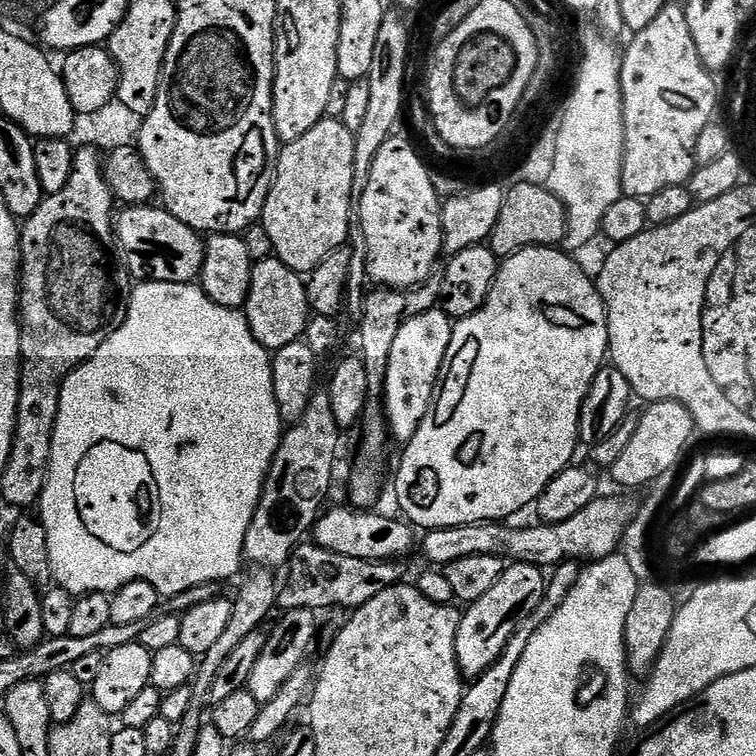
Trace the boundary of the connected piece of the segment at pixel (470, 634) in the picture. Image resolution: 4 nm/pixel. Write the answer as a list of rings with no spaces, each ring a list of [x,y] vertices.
[[[509,563],[504,573],[474,603],[463,609],[456,635],[456,661],[464,678],[481,676],[506,650],[506,642],[515,634],[516,627],[528,613],[534,611],[544,596],[546,576],[532,564]]]

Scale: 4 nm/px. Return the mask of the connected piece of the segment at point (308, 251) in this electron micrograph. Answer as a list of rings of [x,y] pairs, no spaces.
[[[325,118],[319,120],[314,126],[314,130],[306,130],[306,134],[302,134],[302,138],[298,138],[294,142],[283,145],[279,149],[276,158],[276,175],[272,177],[272,188],[268,191],[268,197],[264,203],[264,214],[262,223],[266,234],[270,234],[270,242],[272,243],[272,251],[275,259],[282,261],[287,268],[301,274],[311,274],[322,261],[324,261],[330,253],[339,248],[345,247],[348,241],[348,223],[354,220],[354,197],[352,187],[354,186],[354,142],[356,137],[352,131],[346,127],[343,119]]]

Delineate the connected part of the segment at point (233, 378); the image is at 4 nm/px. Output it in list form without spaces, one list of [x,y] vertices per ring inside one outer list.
[[[150,280],[137,283],[131,289],[128,297],[128,313],[122,322],[122,326],[118,326],[118,330],[114,330],[114,334],[110,334],[110,338],[106,338],[106,342],[102,342],[102,346],[98,346],[98,350],[91,358],[79,364],[69,376],[64,377],[60,385],[60,405],[58,406],[58,418],[56,419],[54,434],[52,435],[52,457],[48,467],[48,481],[38,501],[38,509],[40,508],[38,516],[39,519],[44,521],[46,542],[50,550],[50,566],[52,567],[55,583],[67,590],[69,597],[79,598],[88,596],[92,592],[107,592],[111,594],[130,582],[145,580],[150,582],[150,586],[154,586],[159,590],[161,597],[171,598],[183,592],[188,592],[191,588],[201,588],[203,584],[215,585],[217,583],[216,580],[228,580],[232,575],[233,579],[241,571],[240,559],[242,558],[242,546],[246,542],[246,530],[250,530],[250,518],[254,518],[254,510],[258,506],[260,495],[264,489],[264,479],[270,470],[272,459],[280,445],[281,435],[282,421],[280,419],[280,411],[278,410],[278,402],[274,398],[272,356],[268,349],[263,348],[254,338],[243,311],[218,306],[205,294],[204,289],[200,287],[199,283],[196,282],[191,284],[171,284],[170,282],[154,282]]]

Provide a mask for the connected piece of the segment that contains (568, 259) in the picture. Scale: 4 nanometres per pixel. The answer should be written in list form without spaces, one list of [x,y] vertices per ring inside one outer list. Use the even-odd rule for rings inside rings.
[[[559,247],[524,248],[507,257],[496,271],[496,281],[492,284],[486,302],[474,314],[455,321],[452,341],[448,347],[448,359],[438,381],[438,395],[434,400],[434,410],[429,410],[426,418],[418,426],[412,440],[403,445],[404,457],[396,472],[396,500],[403,515],[417,529],[457,528],[471,524],[504,522],[524,507],[535,505],[542,490],[559,472],[573,463],[572,455],[580,444],[580,411],[582,402],[594,382],[600,368],[605,367],[608,356],[608,311],[600,297],[597,281],[592,280],[575,264],[573,257]]]

